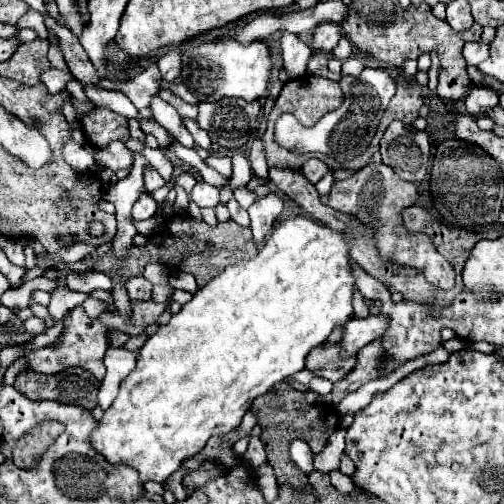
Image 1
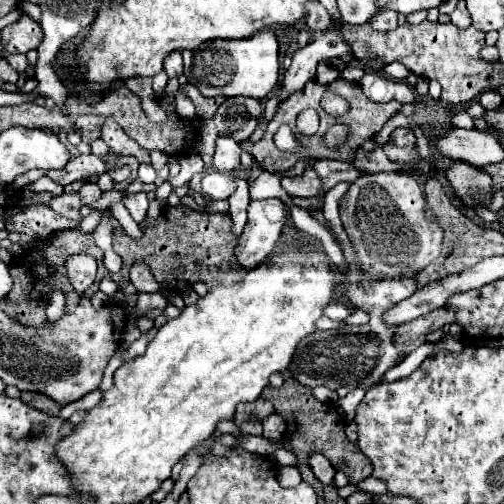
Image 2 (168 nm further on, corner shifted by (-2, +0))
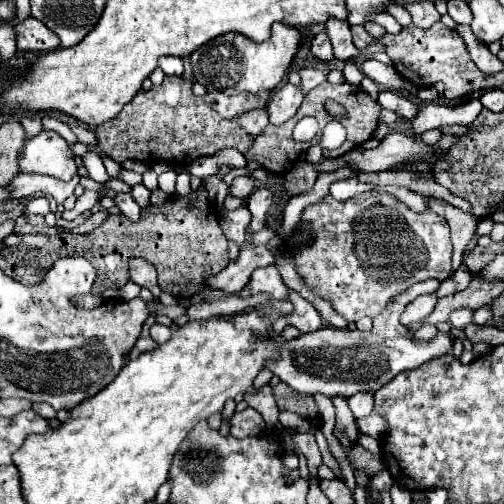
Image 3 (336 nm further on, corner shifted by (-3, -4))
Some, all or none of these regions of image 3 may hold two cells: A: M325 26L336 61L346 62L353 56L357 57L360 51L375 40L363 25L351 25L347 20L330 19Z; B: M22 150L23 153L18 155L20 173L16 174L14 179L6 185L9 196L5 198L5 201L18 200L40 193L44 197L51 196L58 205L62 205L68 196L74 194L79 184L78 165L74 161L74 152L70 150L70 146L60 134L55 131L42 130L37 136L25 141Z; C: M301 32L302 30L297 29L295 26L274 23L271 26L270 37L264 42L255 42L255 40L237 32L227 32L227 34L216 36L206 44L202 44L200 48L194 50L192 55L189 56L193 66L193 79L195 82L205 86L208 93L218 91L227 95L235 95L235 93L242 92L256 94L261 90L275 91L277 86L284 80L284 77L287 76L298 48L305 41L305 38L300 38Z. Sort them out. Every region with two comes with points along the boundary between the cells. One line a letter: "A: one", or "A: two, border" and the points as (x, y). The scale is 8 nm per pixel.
A: two, border (351, 25), (352, 44), (359, 51)
B: two, border (20, 172), (44, 173), (63, 181), (68, 181), (75, 176), (77, 177)
C: one

